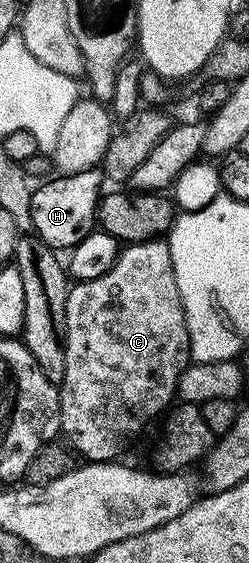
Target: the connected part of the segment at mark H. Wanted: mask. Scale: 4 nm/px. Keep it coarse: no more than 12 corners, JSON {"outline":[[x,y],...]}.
{"outline":[[103,174],[32,191],[32,233],[68,252],[95,228]]}

